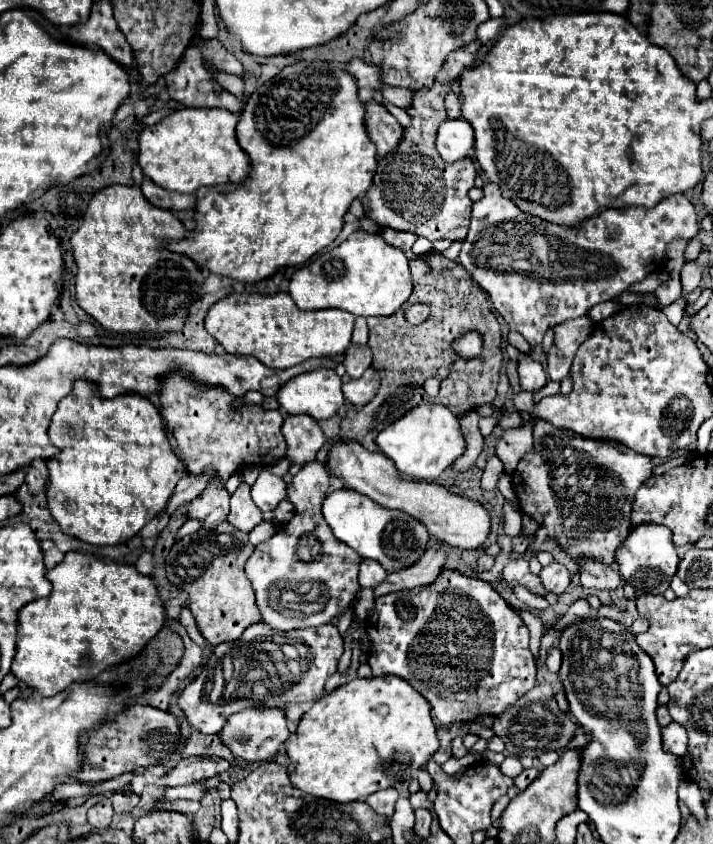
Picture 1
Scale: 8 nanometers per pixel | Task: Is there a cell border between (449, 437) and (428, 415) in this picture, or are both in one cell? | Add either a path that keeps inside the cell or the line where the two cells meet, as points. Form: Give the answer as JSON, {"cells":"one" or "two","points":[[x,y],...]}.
{"cells":"one","points":[[425,427]]}

